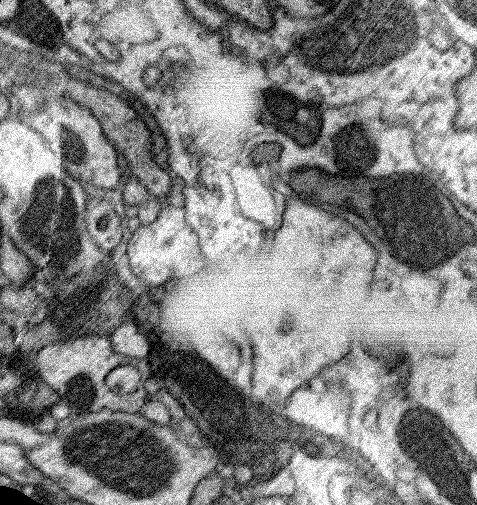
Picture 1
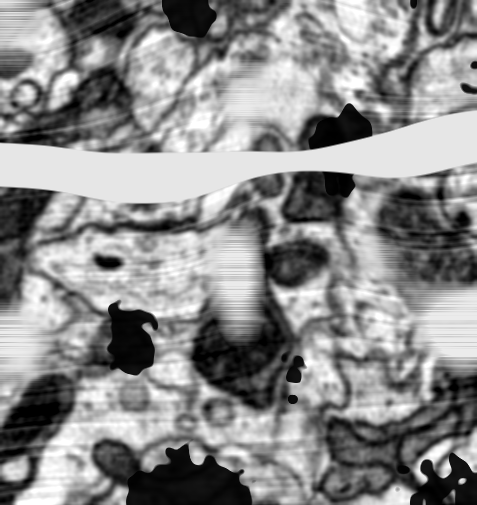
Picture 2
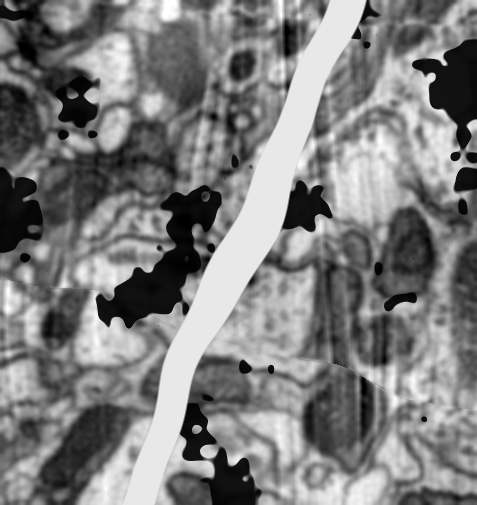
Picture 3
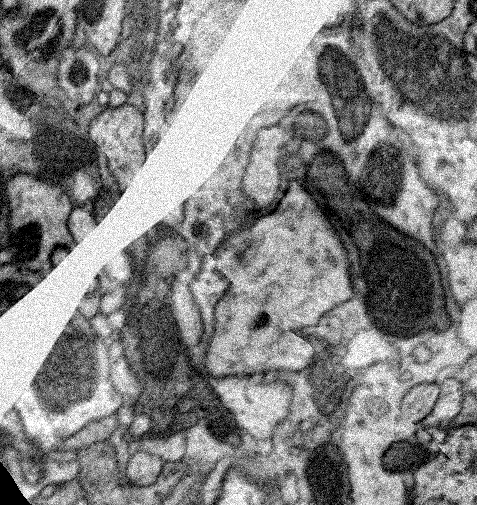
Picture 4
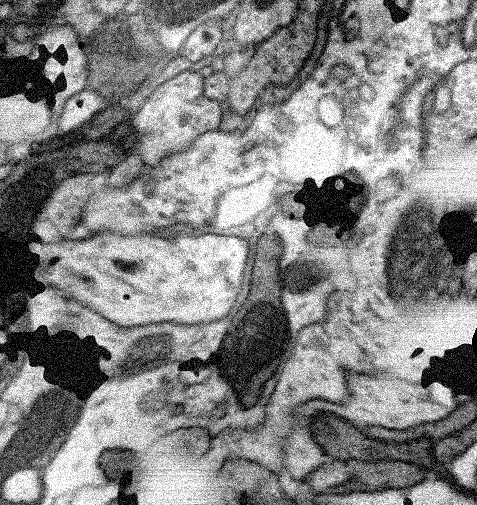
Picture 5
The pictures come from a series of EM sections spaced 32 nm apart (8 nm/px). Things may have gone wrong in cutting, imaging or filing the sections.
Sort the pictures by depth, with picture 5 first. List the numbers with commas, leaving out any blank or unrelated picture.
5, 1, 2, 4, 3

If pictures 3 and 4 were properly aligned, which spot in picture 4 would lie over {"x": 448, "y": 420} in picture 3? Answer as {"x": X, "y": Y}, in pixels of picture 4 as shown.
{"x": 468, "y": 180}

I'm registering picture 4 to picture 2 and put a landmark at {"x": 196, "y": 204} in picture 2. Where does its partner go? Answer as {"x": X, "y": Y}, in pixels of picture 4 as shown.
{"x": 241, "y": 198}

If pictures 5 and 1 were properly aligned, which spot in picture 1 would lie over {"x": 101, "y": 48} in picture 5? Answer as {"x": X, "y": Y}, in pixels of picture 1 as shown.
{"x": 75, "y": 326}

